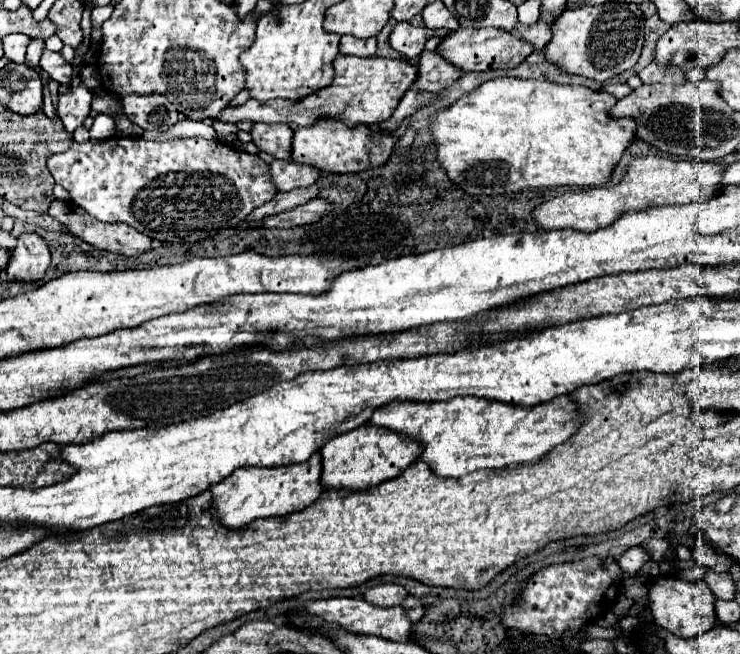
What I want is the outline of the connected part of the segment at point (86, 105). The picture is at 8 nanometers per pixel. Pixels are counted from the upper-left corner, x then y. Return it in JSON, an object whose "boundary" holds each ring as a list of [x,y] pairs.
{"boundary":[[[80,83],[72,85],[66,93],[60,95],[56,113],[62,119],[68,133],[72,133],[76,127],[80,127],[84,123],[84,119],[90,115],[90,101],[92,101],[92,93]]]}

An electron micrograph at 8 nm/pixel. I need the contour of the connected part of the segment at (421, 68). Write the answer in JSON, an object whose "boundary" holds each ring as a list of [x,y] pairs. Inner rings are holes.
{"boundary":[[[422,51],[416,69],[418,69],[418,77],[414,81],[414,87],[420,91],[444,93],[454,81],[462,77],[462,71],[458,67],[444,61],[434,51]]]}

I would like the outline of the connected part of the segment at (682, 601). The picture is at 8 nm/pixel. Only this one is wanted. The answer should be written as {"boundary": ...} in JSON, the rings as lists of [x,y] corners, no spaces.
{"boundary":[[[658,579],[648,593],[648,607],[654,615],[656,625],[678,637],[696,637],[716,627],[716,611],[714,611],[714,593],[708,589],[704,581],[676,581],[676,579]]]}

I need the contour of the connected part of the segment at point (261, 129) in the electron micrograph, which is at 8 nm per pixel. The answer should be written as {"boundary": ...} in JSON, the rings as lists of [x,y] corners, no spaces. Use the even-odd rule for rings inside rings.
{"boundary":[[[254,123],[250,135],[256,147],[276,159],[290,159],[292,155],[292,129],[286,123]]]}

